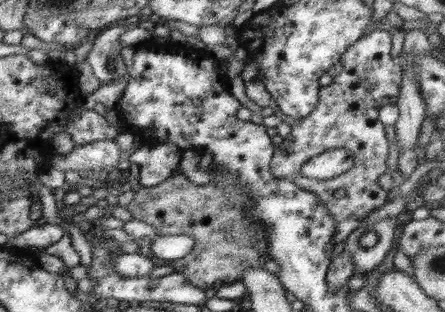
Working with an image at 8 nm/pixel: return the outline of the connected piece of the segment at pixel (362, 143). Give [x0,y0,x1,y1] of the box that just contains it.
[245,27,401,245]

